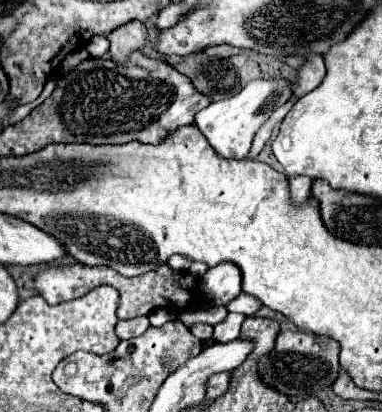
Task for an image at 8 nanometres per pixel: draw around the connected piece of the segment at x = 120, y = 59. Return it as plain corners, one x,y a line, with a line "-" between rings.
130,21
118,29
114,29
110,35
110,57
116,65
128,65
128,59
132,53
140,51
144,53
148,43
148,29
140,21

